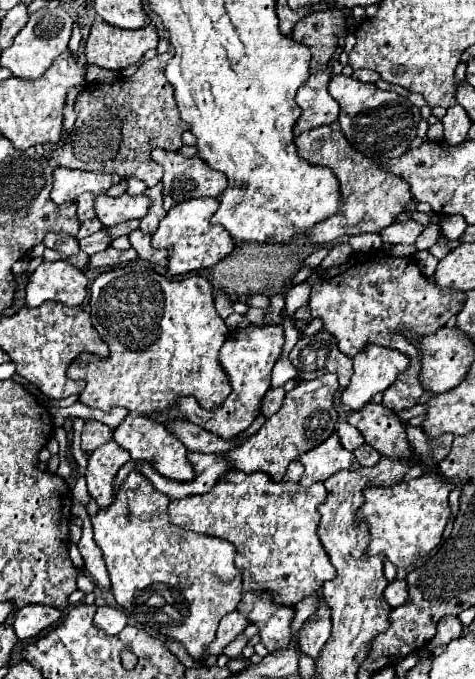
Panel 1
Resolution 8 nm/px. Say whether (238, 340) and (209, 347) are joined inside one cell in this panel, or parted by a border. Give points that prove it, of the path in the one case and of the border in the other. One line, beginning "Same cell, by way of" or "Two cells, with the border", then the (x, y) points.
Two cells, with the border (224, 400), (230, 395), (232, 385), (230, 384), (226, 369), (220, 364), (219, 355), (230, 333)

